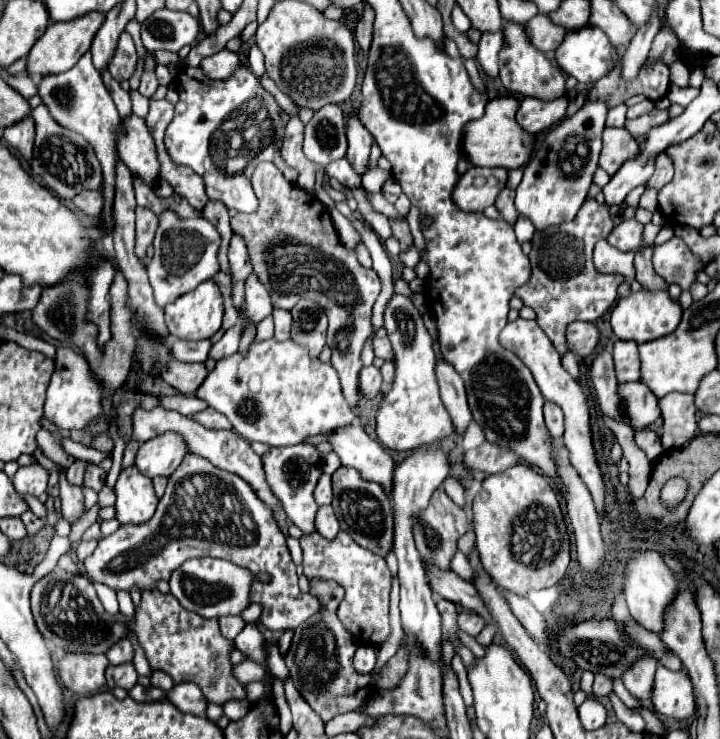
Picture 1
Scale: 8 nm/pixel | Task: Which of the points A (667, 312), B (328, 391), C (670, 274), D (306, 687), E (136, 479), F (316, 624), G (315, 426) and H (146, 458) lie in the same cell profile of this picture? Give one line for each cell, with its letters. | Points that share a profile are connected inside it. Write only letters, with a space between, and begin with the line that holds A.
A
B G
C
D F
E
H

